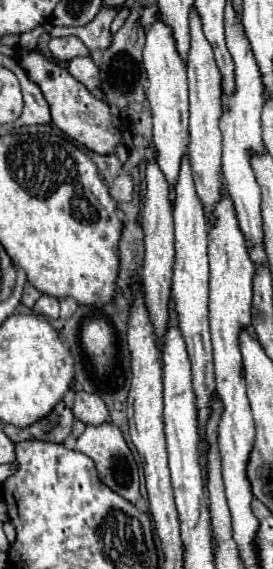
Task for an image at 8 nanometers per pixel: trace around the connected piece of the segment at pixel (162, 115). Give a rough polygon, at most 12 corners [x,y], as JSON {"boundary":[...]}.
{"boundary":[[172,31],[146,33],[156,163],[176,199],[188,153],[188,81]]}

